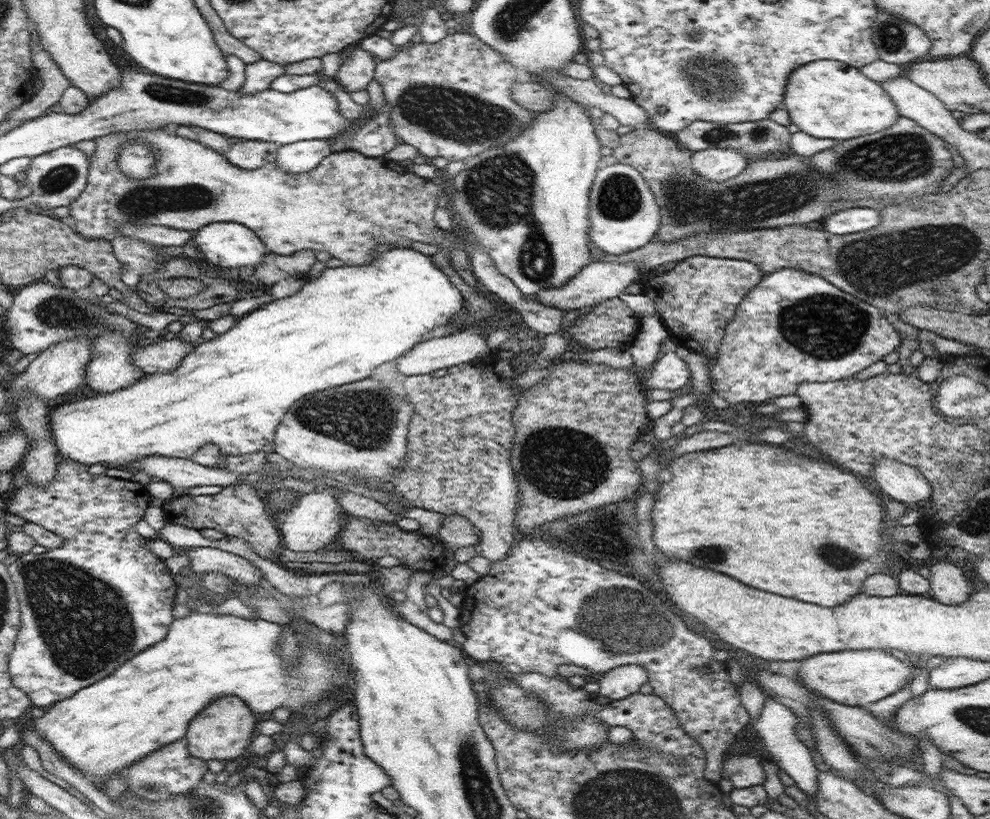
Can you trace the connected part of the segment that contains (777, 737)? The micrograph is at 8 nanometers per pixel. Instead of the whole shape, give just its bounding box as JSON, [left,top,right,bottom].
[753,697,820,797]

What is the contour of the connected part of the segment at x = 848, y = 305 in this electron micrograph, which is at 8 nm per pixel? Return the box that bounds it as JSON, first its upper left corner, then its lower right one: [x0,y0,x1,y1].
[709,268,902,404]

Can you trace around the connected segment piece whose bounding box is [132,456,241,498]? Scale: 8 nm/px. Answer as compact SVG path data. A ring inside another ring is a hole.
M150 456L133 463L140 470L134 474L132 480L142 485L150 483L151 478L160 478L172 485L173 498L186 495L188 488L194 486L222 486L226 488L235 485L240 476L218 465L208 468L187 458L174 456Z

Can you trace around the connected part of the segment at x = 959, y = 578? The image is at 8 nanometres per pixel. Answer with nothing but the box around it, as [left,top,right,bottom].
[927,560,974,604]

